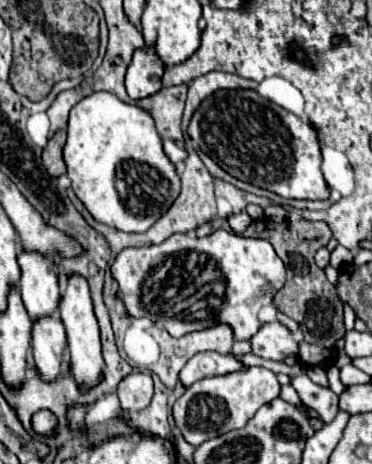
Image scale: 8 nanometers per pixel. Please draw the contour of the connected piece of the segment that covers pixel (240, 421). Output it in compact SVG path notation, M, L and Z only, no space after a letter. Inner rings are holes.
M248 366L230 374L202 378L192 386L188 386L186 392L174 402L172 406L174 422L178 430L184 434L186 442L200 446L210 438L242 428L256 414L260 406L278 398L278 394L280 394L280 382L276 374L260 366Z

